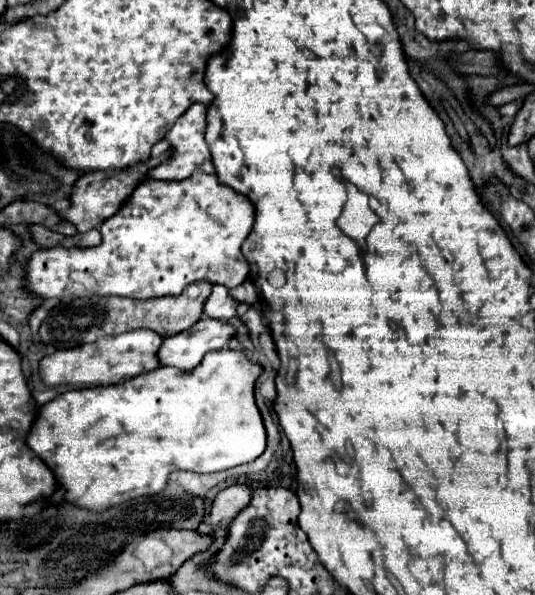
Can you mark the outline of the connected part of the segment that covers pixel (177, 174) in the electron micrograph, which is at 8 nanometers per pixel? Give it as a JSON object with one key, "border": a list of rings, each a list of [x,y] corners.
{"border":[[[196,103],[192,105],[176,123],[174,127],[168,131],[166,139],[172,143],[174,147],[174,153],[170,155],[170,159],[162,161],[158,167],[154,167],[148,177],[152,179],[162,179],[162,181],[170,181],[170,179],[186,179],[194,173],[194,169],[202,169],[204,173],[214,173],[214,163],[212,163],[212,155],[210,155],[210,149],[206,145],[206,139],[204,139],[204,133],[206,133],[206,105],[202,103]]]}

